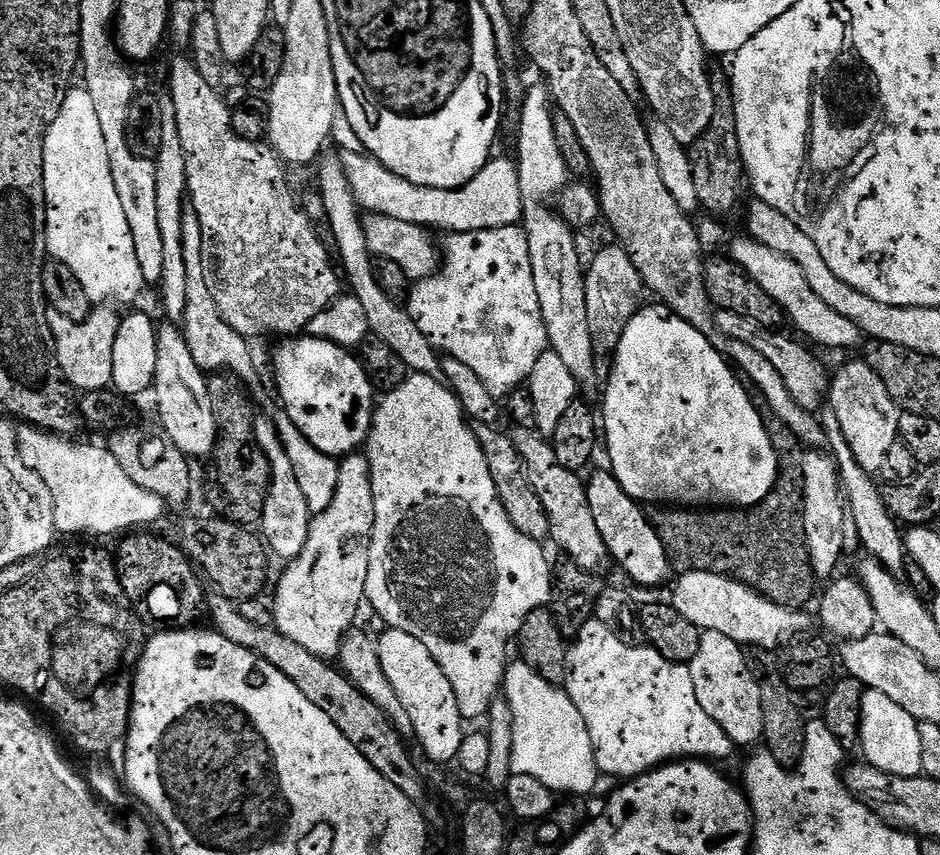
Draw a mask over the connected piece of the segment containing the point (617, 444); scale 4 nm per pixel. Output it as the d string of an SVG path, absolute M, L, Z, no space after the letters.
M641 310L634 314L634 318L630 318L630 322L626 326L626 330L622 334L622 338L618 342L614 355L611 357L612 360L612 373L608 376L608 385L604 388L604 416L602 412L602 440L608 443L608 460L610 465L610 471L613 476L618 478L618 482L622 486L622 490L626 490L626 494L630 494L630 498L643 502L648 506L683 506L689 510L747 510L753 508L756 504L761 504L762 501L771 497L774 489L777 487L776 484L776 471L779 470L780 464L776 461L776 448L777 445L772 439L766 434L766 426L762 422L762 418L758 414L758 410L750 402L748 397L748 389L742 383L740 385L741 377L734 371L731 363L725 362L723 359L718 358L715 343L710 342L707 335L701 334L696 328L686 326L684 321L679 318L670 318L669 313L664 310L660 312L647 312L647 310Z

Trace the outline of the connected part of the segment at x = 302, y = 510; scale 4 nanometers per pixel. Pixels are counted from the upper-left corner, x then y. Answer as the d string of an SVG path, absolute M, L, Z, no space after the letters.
M257 427L256 444L263 450L268 464L272 467L272 490L266 498L266 510L259 523L259 527L264 528L262 539L275 559L277 556L278 559L284 560L283 562L291 562L298 558L298 554L302 554L306 546L308 527L312 525L314 516L308 510L306 497L302 494L302 486L298 484L294 466L290 466L290 458L282 446L275 427Z

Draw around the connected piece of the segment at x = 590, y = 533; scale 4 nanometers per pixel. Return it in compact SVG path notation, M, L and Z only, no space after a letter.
M516 428L511 433L514 446L528 472L528 481L538 494L542 506L546 510L546 518L550 522L548 531L551 543L556 543L565 552L567 559L588 572L596 572L603 560L609 559L606 546L598 534L598 526L594 522L594 514L590 511L588 490L583 479L572 472L562 462L558 462L558 454L552 449L549 437L541 436L535 428Z

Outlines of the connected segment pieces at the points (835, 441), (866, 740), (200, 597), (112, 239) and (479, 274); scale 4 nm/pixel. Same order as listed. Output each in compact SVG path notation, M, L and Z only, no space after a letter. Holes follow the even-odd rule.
M831 410L825 411L822 416L822 427L826 437L827 447L836 461L842 483L842 490L846 495L846 510L860 535L863 549L875 556L883 564L887 572L903 573L903 564L906 557L904 537L901 525L886 510L886 502L880 493L881 485L875 484L873 477L854 458L846 438L842 434L842 426L838 426L838 418ZM825 415L825 416L824 416ZM832 447L832 448L831 448Z
M865 691L862 698L859 747L864 748L863 759L886 774L910 778L922 773L922 746L918 735L918 722L910 714L906 714L906 710L898 706L898 702L886 698L886 694Z
M144 534L125 535L119 541L120 553L117 551L114 556L116 569L128 599L138 602L139 611L149 621L152 619L157 624L157 629L179 630L195 625L196 611L199 608L201 611L206 600L205 585L197 569L173 541L171 544L160 536L140 535Z
M76 87L66 94L62 110L58 118L54 118L44 143L48 256L74 270L78 282L82 282L82 290L86 290L86 298L90 298L93 305L112 302L108 300L132 304L139 298L140 291L145 291L146 288L142 278L142 266L138 266L138 258L134 254L134 237L130 235L130 225L126 223L126 214L122 211L118 190L114 190L114 174L110 174L110 158L106 155L106 141L102 139L94 102L87 90Z
M513 226L510 228L499 228L498 230L454 232L445 240L448 241L442 244L442 263L436 275L427 276L425 280L419 281L411 289L410 295L406 300L407 310L414 318L418 330L422 330L422 334L426 334L426 338L432 344L433 348L436 349L437 353L444 356L456 356L458 362L470 366L470 370L474 370L474 374L478 374L478 378L482 378L482 386L486 386L486 390L490 390L492 396L497 398L507 397L527 381L528 377L532 375L538 358L542 358L542 354L549 347L546 326L542 322L542 310L538 306L538 293L534 291L534 274L530 266L528 236L524 233L523 227Z

